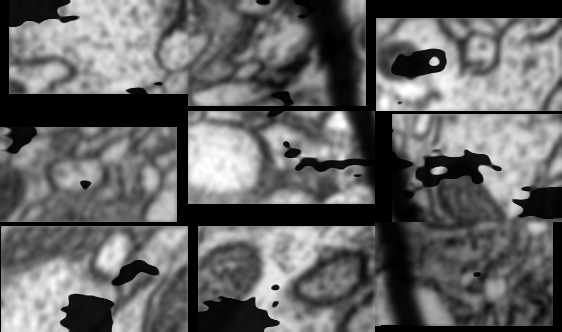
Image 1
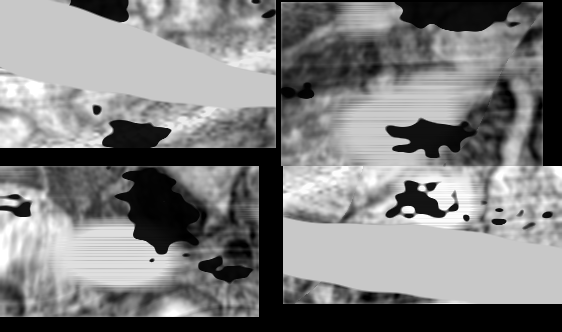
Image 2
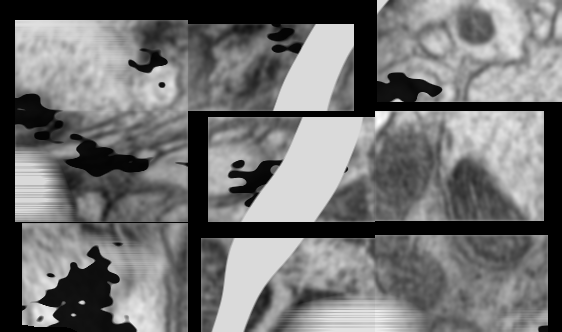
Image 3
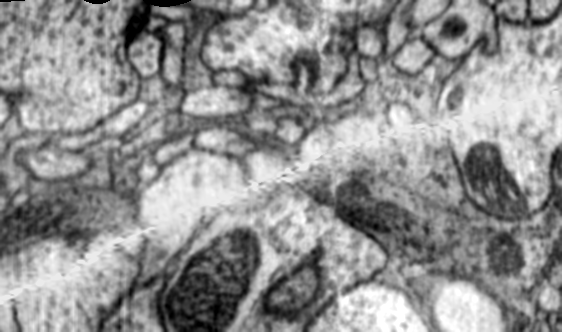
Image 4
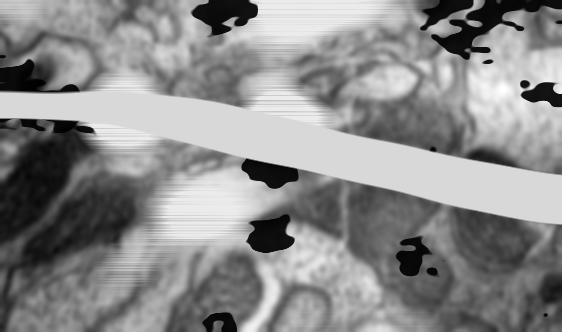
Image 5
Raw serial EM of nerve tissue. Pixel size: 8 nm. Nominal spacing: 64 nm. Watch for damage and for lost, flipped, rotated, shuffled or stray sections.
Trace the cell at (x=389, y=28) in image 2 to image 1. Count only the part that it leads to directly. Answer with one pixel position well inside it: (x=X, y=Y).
(x=75, y=175)

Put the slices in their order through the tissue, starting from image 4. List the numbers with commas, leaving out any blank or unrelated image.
4, 1, 3, 5, 2

